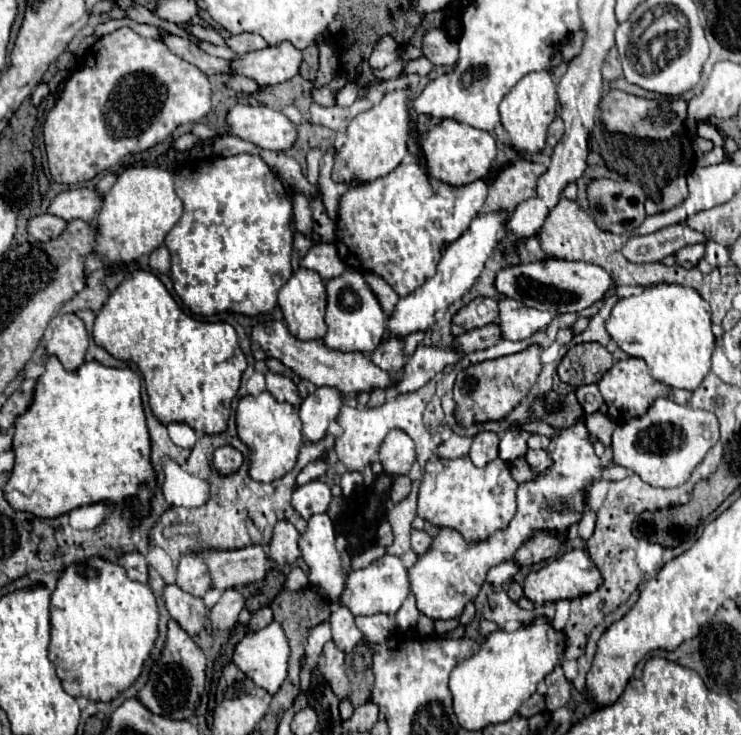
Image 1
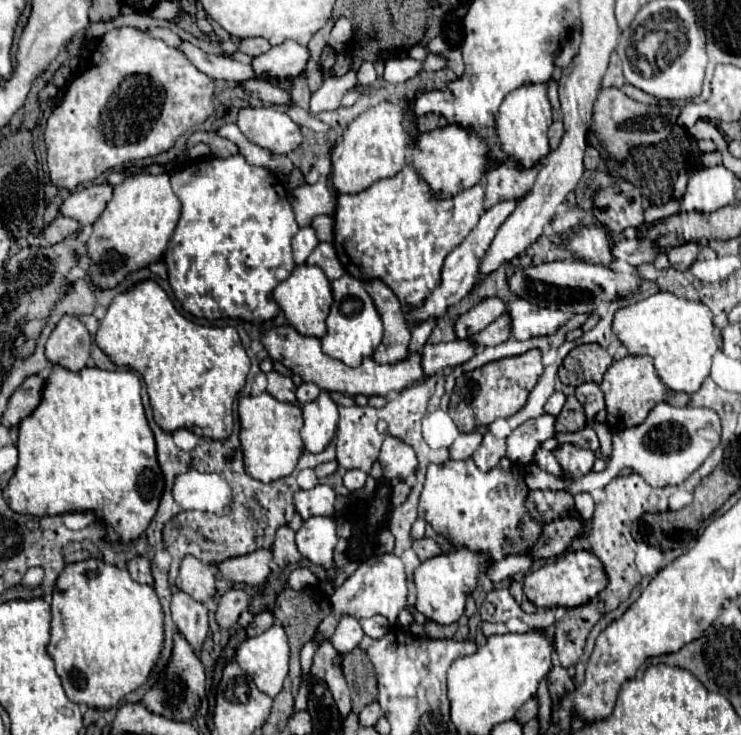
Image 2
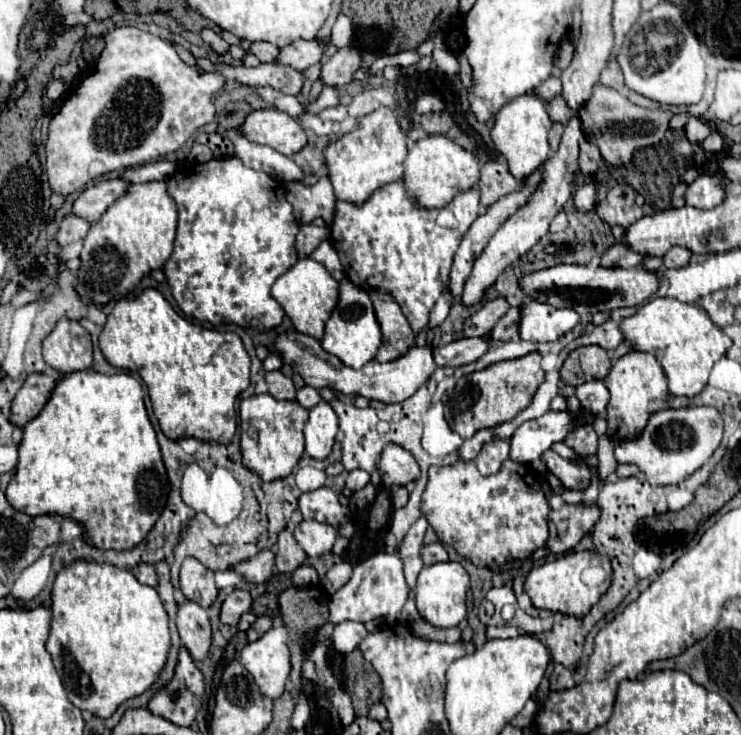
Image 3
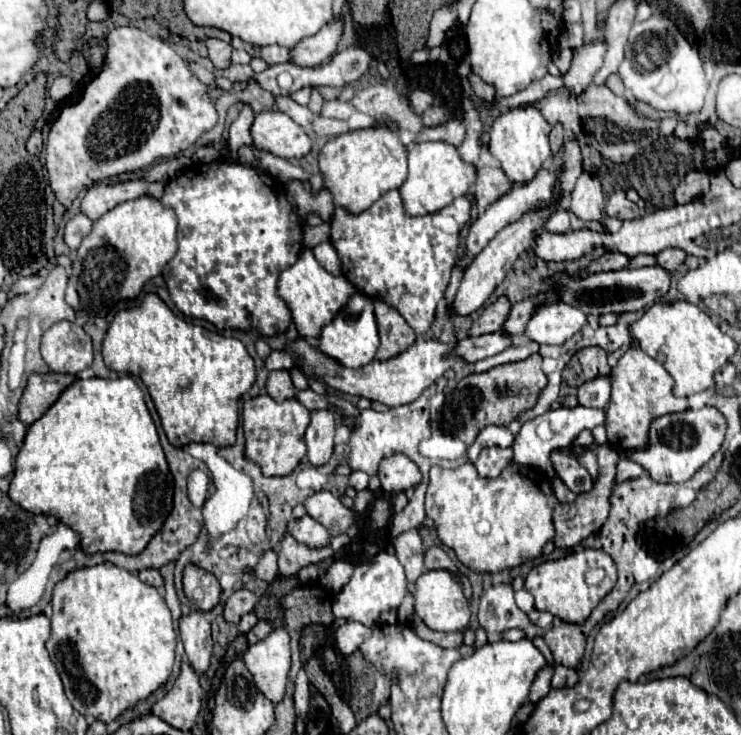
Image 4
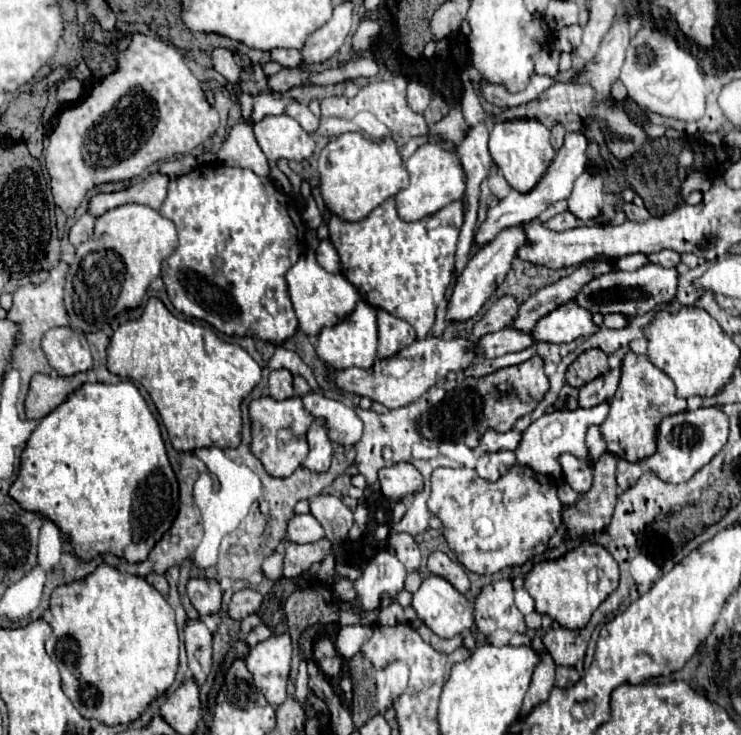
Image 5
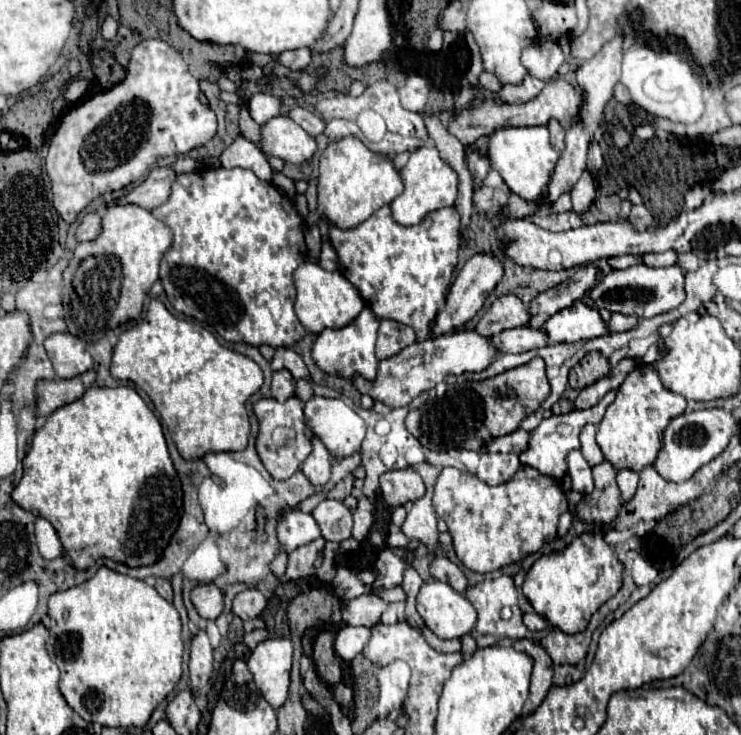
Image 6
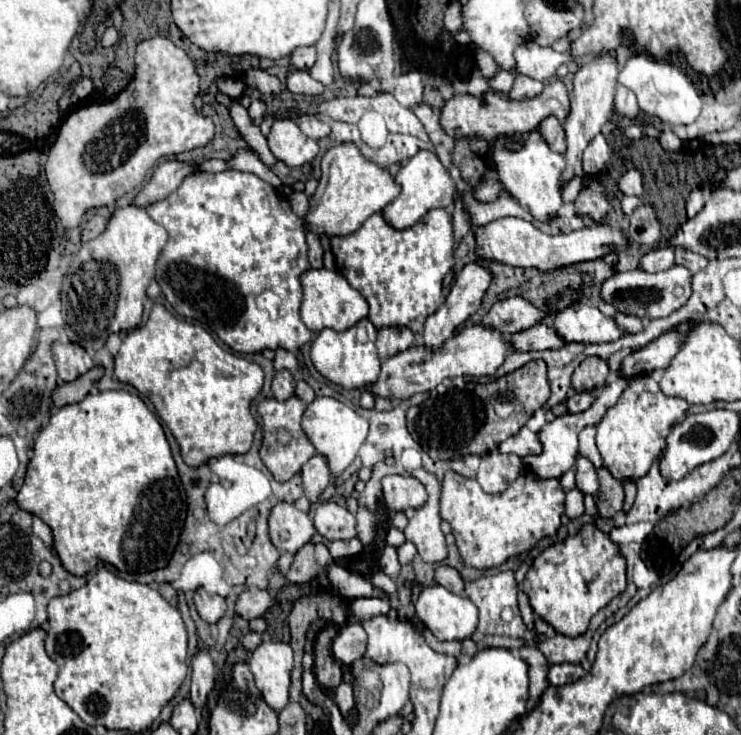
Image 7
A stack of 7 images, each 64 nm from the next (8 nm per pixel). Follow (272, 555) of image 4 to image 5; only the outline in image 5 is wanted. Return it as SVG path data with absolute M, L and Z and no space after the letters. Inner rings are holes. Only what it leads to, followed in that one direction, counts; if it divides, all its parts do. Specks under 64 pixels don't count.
M274 552L272 556L268 556L262 564L262 570L264 574L270 578L270 580L280 580L282 578L282 554L280 552Z

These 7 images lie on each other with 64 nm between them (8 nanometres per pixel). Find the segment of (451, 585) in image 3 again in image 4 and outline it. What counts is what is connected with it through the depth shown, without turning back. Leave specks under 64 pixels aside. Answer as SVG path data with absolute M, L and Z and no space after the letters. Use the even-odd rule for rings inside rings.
M430 570L416 580L414 614L436 632L460 632L470 624L470 606L462 594L460 582L446 570Z

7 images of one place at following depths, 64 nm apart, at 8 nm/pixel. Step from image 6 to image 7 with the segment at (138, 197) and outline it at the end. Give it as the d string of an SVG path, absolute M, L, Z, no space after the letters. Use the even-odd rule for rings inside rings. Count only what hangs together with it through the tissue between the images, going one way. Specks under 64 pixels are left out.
M166 160L160 164L152 176L152 180L144 186L144 190L136 196L136 206L148 206L152 202L158 202L160 198L166 198L172 190L176 190L186 176L192 176L198 172L196 162L186 160Z

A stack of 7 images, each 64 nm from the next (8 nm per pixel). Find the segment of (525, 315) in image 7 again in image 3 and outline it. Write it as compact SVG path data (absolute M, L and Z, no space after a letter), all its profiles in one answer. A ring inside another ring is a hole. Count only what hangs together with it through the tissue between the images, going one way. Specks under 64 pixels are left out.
M506 298L486 302L474 316L464 322L464 336L486 336L496 326L496 322L508 312L508 308L510 304L506 302Z

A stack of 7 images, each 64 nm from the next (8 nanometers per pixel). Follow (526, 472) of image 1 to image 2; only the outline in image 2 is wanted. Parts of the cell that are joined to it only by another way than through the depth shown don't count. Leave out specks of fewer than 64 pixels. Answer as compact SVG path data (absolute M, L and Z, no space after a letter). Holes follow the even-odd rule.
M660 402L650 410L648 418L640 426L636 426L632 430L614 432L612 462L608 464L608 468L604 472L586 474L586 476L574 480L572 484L568 484L552 474L540 470L538 466L526 466L526 472L528 472L526 482L534 490L552 490L552 492L566 490L566 492L578 494L578 492L592 492L596 488L604 488L612 478L618 476L618 472L622 468L632 468L654 488L682 484L720 444L720 434L722 434L720 416L714 410L696 408L696 406L676 408L666 402Z

